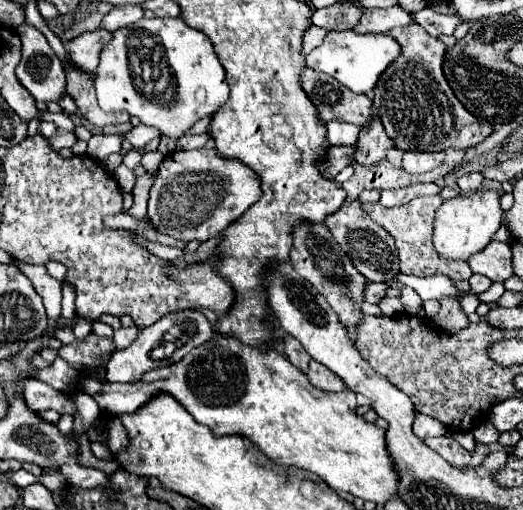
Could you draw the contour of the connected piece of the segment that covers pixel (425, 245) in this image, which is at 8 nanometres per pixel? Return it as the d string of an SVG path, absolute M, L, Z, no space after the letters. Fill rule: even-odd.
M428 195L428 197L412 199L410 203L400 205L400 207L384 207L380 203L362 203L362 209L372 221L382 225L394 237L396 249L398 249L398 259L400 259L400 273L416 275L416 277L430 277L430 275L442 273L456 281L470 279L472 269L466 265L466 261L440 259L440 255L434 251L434 243L432 243L434 215L436 215L436 209L440 207L440 203L442 203L440 195ZM418 259L422 259L422 263L418 263Z

